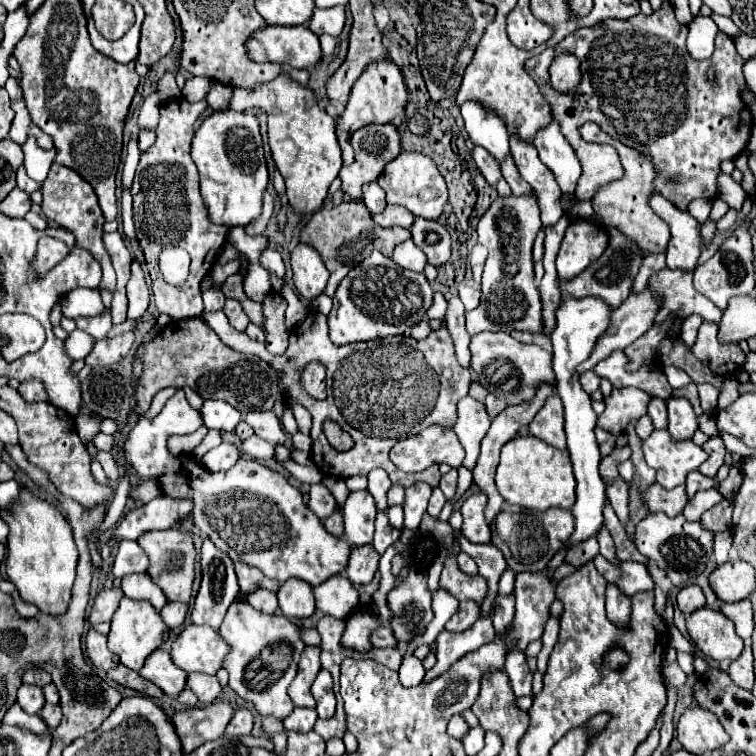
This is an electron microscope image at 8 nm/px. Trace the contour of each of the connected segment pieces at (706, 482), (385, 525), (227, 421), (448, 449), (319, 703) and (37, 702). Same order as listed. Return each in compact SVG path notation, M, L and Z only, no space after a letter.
M692 471L688 475L688 479L686 479L686 493L688 493L688 497L694 497L696 491L700 491L700 489L712 489L714 485L716 485L714 479L704 477L700 471Z
M378 513L376 517L376 533L374 533L374 549L382 555L392 543L396 543L400 539L402 531L400 529L394 529L390 523L388 523L388 517L384 513Z
M204 401L202 405L202 419L206 423L208 429L222 429L222 431L230 431L240 423L240 413L224 403L224 401Z
M428 427L418 435L400 439L390 451L390 461L402 471L424 471L434 461L458 469L464 461L464 447L452 429Z
M320 669L314 685L312 685L312 695L316 699L316 711L320 719L330 719L336 709L336 699L332 693L332 677L326 669Z
M22 685L18 689L18 705L26 713L38 713L44 705L44 693L38 685Z

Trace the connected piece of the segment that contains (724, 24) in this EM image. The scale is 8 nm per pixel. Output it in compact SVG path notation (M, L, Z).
M712 13L712 19L714 19L714 23L718 25L718 29L724 31L724 33L728 33L734 41L742 35L742 31L736 29L736 25L734 25L734 21L732 21L730 17L720 17L720 15L714 15L714 13Z

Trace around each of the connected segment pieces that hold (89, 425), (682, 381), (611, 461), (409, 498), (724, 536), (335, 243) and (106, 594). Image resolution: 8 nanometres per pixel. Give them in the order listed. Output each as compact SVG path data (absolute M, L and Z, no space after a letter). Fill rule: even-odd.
M76 415L76 429L78 429L78 435L82 441L92 441L92 437L98 433L98 421L102 417L96 415L96 417L82 417L82 415Z
M665 366L663 371L670 386L673 389L680 389L691 383L691 379L685 371L674 366Z
M627 445L620 449L614 449L612 454L601 460L599 473L605 486L613 482L619 475L617 468L619 462L629 459L631 457L631 453L631 449L629 445Z
M416 481L416 485L410 485L406 489L406 501L404 501L404 527L418 531L422 513L426 511L426 503L432 495L432 485L424 481Z
M728 531L714 535L714 555L716 555L716 563L718 565L728 563L730 547L732 547L732 535Z
M346 201L346 205L336 205L336 207L330 207L330 209L318 209L318 211L310 217L310 221L302 227L302 231L300 231L300 241L302 241L302 243L310 243L312 247L316 247L316 249L320 251L322 259L324 259L326 269L330 271L330 279L328 279L328 285L326 285L326 289L324 289L324 293L326 293L328 297L334 295L340 279L342 279L352 267L356 267L374 247L376 247L382 255L390 257L390 255L392 255L392 249L394 249L398 243L406 241L406 239L410 239L410 231L404 229L404 227L380 229L380 227L372 221L372 217L370 217L368 209L362 205L362 201Z
M114 587L112 589L102 589L98 593L98 597L94 599L94 605L92 605L88 621L94 623L94 625L110 621L110 617L116 611L116 605L118 605L120 597L122 597L122 589L114 589Z

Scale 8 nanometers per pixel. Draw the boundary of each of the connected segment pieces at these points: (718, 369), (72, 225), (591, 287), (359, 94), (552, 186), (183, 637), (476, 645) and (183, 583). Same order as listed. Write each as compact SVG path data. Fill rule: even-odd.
M704 321L698 329L696 343L692 345L692 353L706 363L716 375L720 377L732 377L742 369L746 355L738 345L722 345L716 339L718 325Z
M52 163L50 173L48 173L48 177L42 185L42 195L44 195L42 213L46 215L46 219L52 221L58 227L64 227L64 229L72 231L74 237L76 237L76 245L88 249L100 261L102 271L104 271L104 277L102 277L100 285L116 285L114 267L110 263L108 251L106 251L104 241L102 241L104 215L102 215L102 209L98 205L98 197L96 197L92 185L82 175L78 175L74 169L68 169L66 165L60 165L60 163Z
M610 227L610 229L608 229L608 237L610 237L610 241L608 241L608 247L606 247L606 251L602 253L602 257L600 257L598 261L594 261L584 273L580 273L578 277L574 277L572 281L560 283L560 289L562 289L564 293L568 293L570 297L590 297L590 295L592 295L592 297L600 297L600 299L604 299L608 305L612 305L612 307L616 309L616 307L622 305L622 303L628 299L628 295L632 293L634 279L636 279L636 275L638 275L638 271L640 271L640 267L642 267L644 257L648 255L648 251L640 249L634 239L626 237L626 235L624 235L620 229L616 229L616 227Z
M376 61L368 65L368 69L360 75L356 85L352 87L350 101L344 109L344 113L336 121L336 135L342 149L342 161L344 165L350 165L354 161L354 150L350 145L350 135L370 123L396 123L396 117L404 117L408 107L408 91L402 79L400 69L392 61Z
M510 137L510 151L514 157L514 163L520 171L520 177L536 191L536 199L542 211L542 225L554 225L562 215L560 207L560 187L556 185L556 179L552 177L550 169L544 169L544 163L540 161L536 147L530 143L520 141L518 137Z
M188 625L176 637L170 651L172 661L186 673L202 671L208 675L214 675L220 669L226 653L228 645L224 645L220 633L204 625Z
M490 617L478 619L468 631L462 631L462 633L442 631L436 637L438 661L430 671L426 671L422 683L428 683L428 681L440 677L452 665L452 661L458 661L462 655L466 655L470 651L476 651L486 643L492 643L494 637L496 637L496 633L494 633Z
M166 529L166 531L148 531L138 537L138 545L146 551L150 565L148 565L148 577L164 591L168 601L190 601L192 581L194 581L194 559L196 551L192 545L192 537L186 531Z

